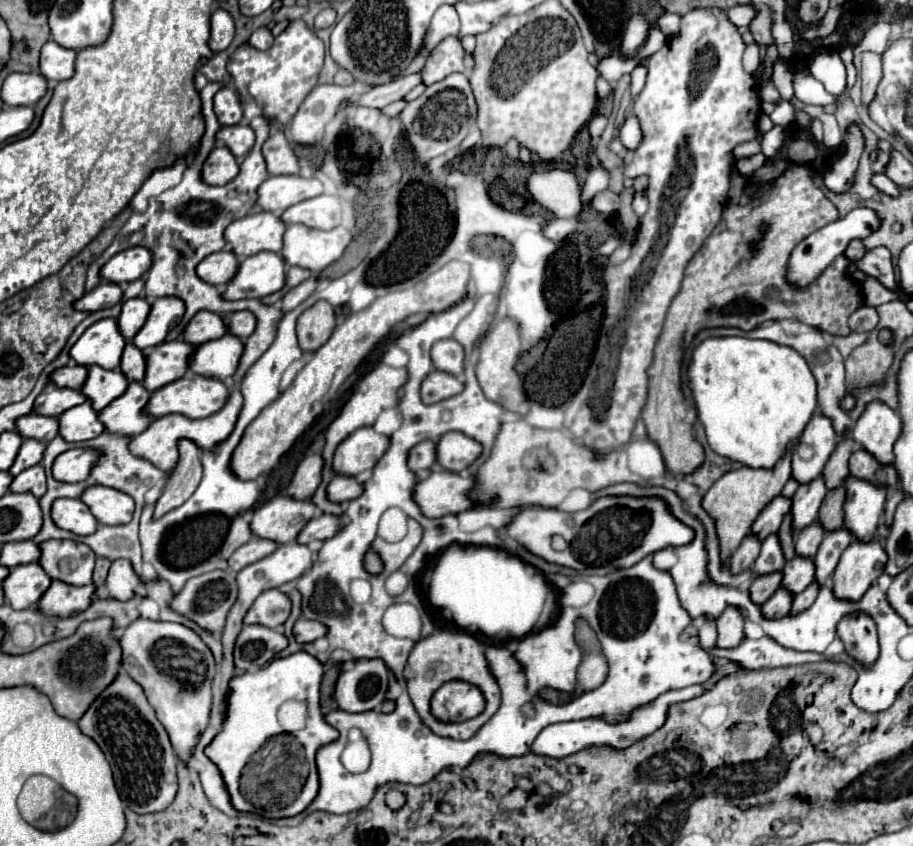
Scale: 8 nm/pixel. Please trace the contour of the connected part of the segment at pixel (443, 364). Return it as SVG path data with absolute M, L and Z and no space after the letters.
M440 340L432 348L432 364L436 370L448 372L452 376L462 376L464 372L464 348L454 340Z

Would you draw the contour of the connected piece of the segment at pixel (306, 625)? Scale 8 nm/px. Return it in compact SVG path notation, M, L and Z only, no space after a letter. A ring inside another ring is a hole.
M296 620L294 628L294 638L298 644L306 644L306 642L314 642L316 638L322 638L326 634L326 626L324 624L318 624L314 620Z

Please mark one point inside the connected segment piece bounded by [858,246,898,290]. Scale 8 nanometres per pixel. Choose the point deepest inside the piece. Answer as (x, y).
(876, 262)

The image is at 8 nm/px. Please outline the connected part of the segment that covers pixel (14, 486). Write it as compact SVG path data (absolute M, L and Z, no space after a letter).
M40 464L26 468L18 476L14 476L10 484L10 492L32 492L36 498L42 498L46 492L46 474Z

